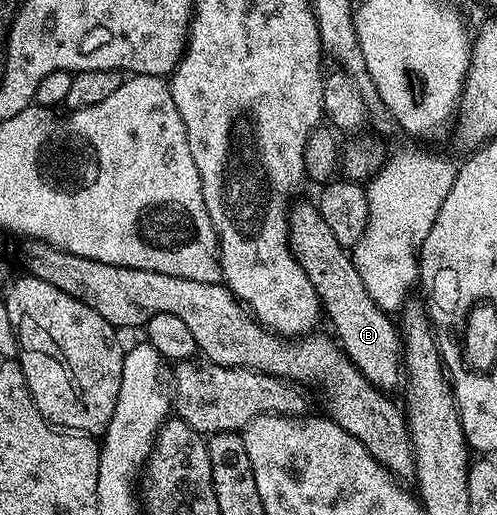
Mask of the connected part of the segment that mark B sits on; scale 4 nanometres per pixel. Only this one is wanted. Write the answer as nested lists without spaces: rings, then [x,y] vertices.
[[[295,201],[290,208],[290,250],[294,259],[304,268],[304,276],[312,280],[312,286],[318,292],[318,301],[322,304],[325,317],[330,317],[334,325],[333,333],[343,352],[352,360],[352,364],[367,378],[373,386],[383,392],[392,392],[403,385],[404,363],[402,360],[402,336],[389,313],[381,310],[368,296],[360,272],[356,272],[351,251],[336,240],[332,228],[324,216],[320,216],[313,201]]]

